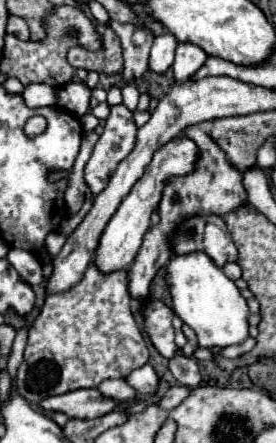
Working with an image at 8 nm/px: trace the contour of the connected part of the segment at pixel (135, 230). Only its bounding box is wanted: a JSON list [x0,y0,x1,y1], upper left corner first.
[91,136,197,274]

